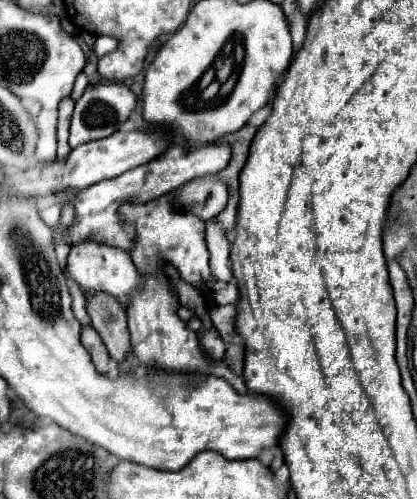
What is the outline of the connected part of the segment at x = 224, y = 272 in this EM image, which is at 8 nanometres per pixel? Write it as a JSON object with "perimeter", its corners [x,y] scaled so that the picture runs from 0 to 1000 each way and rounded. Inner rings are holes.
{"perimeter":[[[518,437],[494,445],[494,497],[504,505],[504,541],[523,561],[552,565],[556,553],[556,537],[552,537],[552,501],[556,501],[556,485],[542,473],[542,461],[528,453],[528,445]]]}

